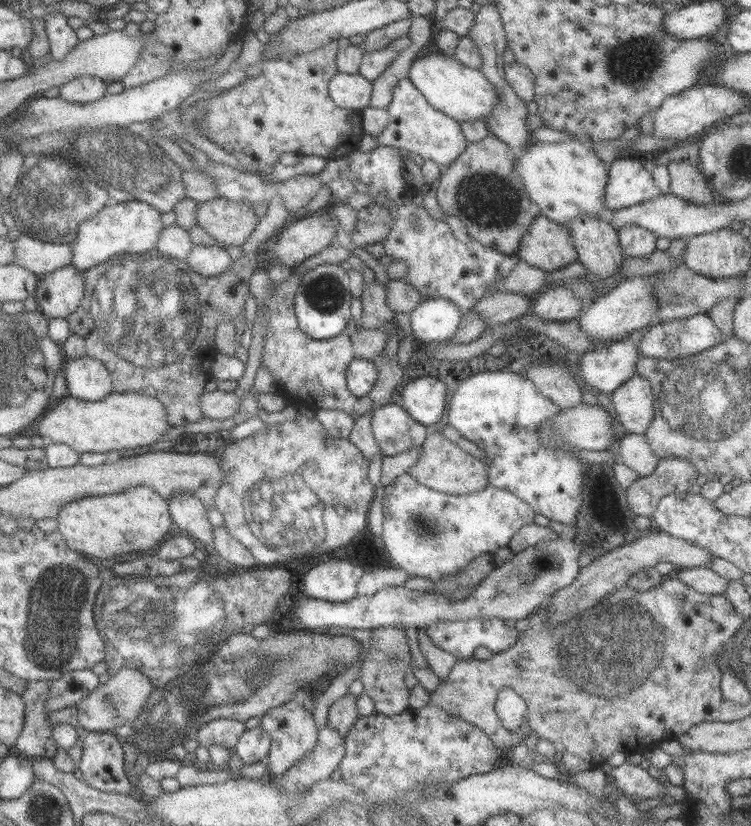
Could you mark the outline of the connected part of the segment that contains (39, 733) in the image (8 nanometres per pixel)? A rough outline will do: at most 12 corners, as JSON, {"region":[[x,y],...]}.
{"region":[[47,680],[28,681],[23,728],[13,746],[26,758],[51,758]]}

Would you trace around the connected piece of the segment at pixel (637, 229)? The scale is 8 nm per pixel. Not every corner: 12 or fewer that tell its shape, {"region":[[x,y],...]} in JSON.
{"region":[[640,226],[617,230],[624,257],[655,251],[657,237]]}

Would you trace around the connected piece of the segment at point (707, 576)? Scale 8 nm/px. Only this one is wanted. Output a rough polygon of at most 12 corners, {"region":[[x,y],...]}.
{"region":[[708,566],[672,575],[700,594],[724,595],[727,580]]}

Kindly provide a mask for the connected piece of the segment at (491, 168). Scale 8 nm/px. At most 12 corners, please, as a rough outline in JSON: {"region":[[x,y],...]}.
{"region":[[491,135],[432,190],[468,238],[517,256],[540,208]]}

